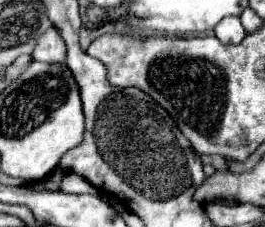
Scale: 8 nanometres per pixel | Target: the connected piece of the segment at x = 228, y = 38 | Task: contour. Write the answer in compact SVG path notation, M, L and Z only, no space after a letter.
M226 16L222 22L216 24L214 32L216 32L218 40L224 44L240 44L246 36L246 32L240 24L240 18L236 18L236 16Z

